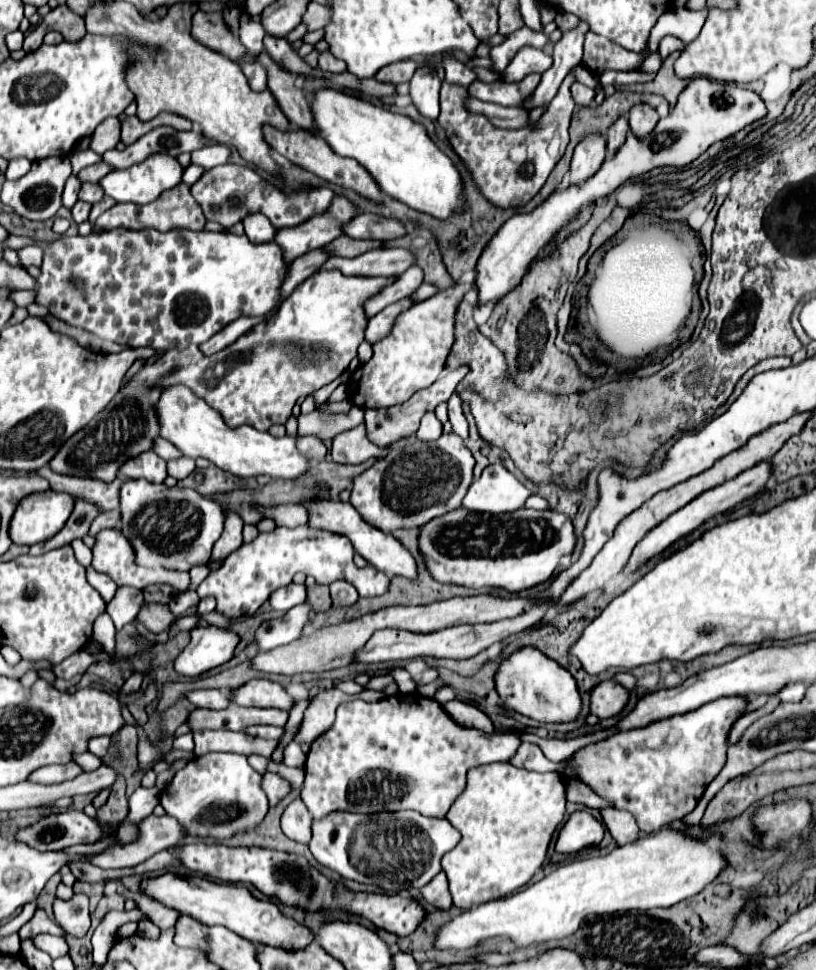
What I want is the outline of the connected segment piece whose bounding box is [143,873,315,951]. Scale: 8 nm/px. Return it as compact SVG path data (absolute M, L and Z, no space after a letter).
M165 873L157 879L149 879L143 883L143 893L159 899L167 907L191 915L197 921L205 925L225 925L233 933L249 939L255 945L267 945L267 947L281 947L285 951L301 951L309 947L315 939L315 933L307 929L305 925L297 923L291 917L281 915L279 907L273 901L261 901L255 899L247 887L235 887L235 885L219 885L201 877L187 877L187 875L175 875Z

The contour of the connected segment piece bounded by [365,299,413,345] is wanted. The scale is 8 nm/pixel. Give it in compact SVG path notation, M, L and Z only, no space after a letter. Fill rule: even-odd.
M401 299L401 301L393 303L393 305L387 305L387 307L385 307L383 311L379 311L375 317L371 317L369 323L367 323L367 329L365 329L365 341L373 345L373 343L377 343L379 339L383 339L383 337L391 331L393 323L395 323L395 317L397 317L401 311L409 309L409 305L413 305L409 299Z

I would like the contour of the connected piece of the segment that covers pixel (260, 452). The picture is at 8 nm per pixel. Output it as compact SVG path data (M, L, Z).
M169 387L163 391L161 401L157 403L157 415L161 423L161 437L171 441L185 457L205 457L237 477L269 475L273 479L297 479L311 467L311 459L297 451L297 435L273 437L271 433L257 431L249 425L229 429L221 415L203 399L195 397L187 387Z

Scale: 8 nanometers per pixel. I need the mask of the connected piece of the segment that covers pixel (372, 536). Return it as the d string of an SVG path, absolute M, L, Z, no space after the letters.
M319 501L319 503L309 503L309 527L333 531L339 535L345 535L351 539L355 551L371 565L375 565L379 571L387 573L389 577L407 577L407 579L417 579L417 561L415 557L401 545L399 539L395 539L391 533L383 533L375 529L373 525L365 523L357 509L351 503L341 503L341 501Z

